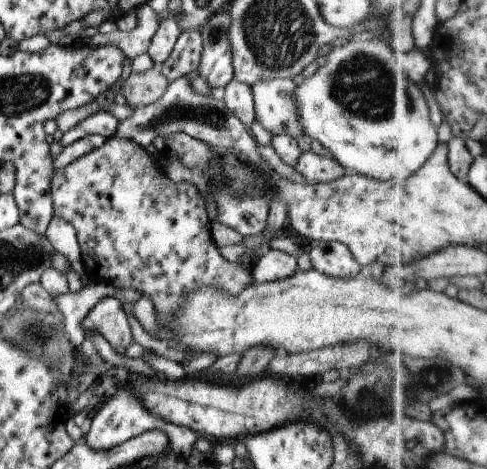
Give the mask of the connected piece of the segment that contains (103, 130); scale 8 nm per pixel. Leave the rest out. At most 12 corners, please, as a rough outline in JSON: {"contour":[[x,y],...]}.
{"contour":[[103,109],[64,133],[66,145],[89,134],[111,138],[117,118]]}

